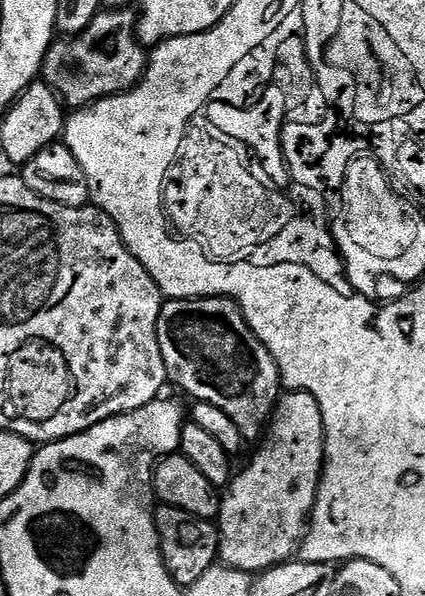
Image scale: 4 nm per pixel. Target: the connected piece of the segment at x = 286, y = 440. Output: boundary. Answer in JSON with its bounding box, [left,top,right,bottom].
[219,391,324,573]

